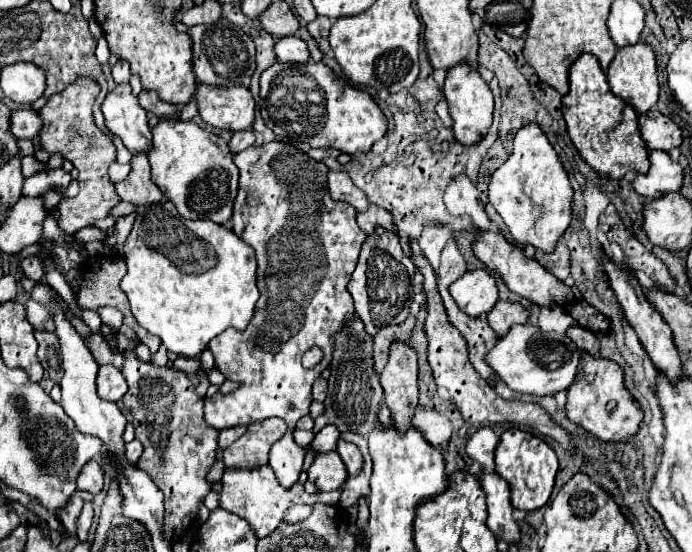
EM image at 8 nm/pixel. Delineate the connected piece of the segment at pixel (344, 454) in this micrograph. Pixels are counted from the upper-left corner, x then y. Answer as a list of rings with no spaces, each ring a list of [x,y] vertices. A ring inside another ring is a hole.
[[[339,440],[339,442],[337,442],[337,452],[339,452],[341,460],[345,462],[347,472],[349,472],[351,476],[357,476],[357,474],[361,472],[361,468],[363,468],[363,458],[361,458],[359,448],[357,448],[355,444],[349,444],[349,442]]]

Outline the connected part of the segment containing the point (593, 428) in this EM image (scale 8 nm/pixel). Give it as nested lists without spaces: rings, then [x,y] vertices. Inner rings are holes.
[[[571,326],[567,330],[567,336],[575,342],[579,350],[587,352],[581,356],[579,378],[567,390],[567,418],[573,424],[583,426],[601,442],[623,442],[633,438],[643,422],[643,410],[627,390],[621,366],[613,360],[595,358],[599,356],[599,338],[597,334],[591,334],[591,330],[583,330],[583,326]]]

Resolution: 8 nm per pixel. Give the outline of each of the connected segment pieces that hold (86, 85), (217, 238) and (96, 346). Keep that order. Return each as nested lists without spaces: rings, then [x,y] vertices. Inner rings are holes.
[[[79,78],[79,82],[67,86],[63,92],[53,94],[49,102],[39,110],[39,116],[43,118],[43,130],[41,130],[41,146],[53,154],[61,152],[65,160],[69,160],[79,170],[79,194],[77,198],[65,198],[59,204],[61,220],[59,226],[65,234],[73,234],[79,228],[91,226],[95,220],[103,220],[109,216],[111,208],[121,202],[121,196],[115,190],[115,182],[109,178],[109,166],[117,160],[115,158],[115,146],[99,132],[99,128],[93,122],[91,106],[99,94],[99,86],[95,82],[89,82],[89,78]]]
[[[161,200],[137,210],[133,230],[125,242],[125,262],[127,274],[121,280],[121,288],[129,298],[135,320],[145,330],[159,336],[167,350],[179,356],[195,358],[207,348],[209,340],[221,334],[225,328],[245,330],[253,320],[259,290],[255,286],[257,264],[251,246],[247,246],[233,234],[233,230],[225,226],[179,218],[179,212],[169,200]]]
[[[92,332],[84,340],[86,346],[91,350],[91,354],[95,356],[97,364],[112,364],[120,369],[123,367],[123,355],[120,352],[113,353],[109,344],[98,333]]]

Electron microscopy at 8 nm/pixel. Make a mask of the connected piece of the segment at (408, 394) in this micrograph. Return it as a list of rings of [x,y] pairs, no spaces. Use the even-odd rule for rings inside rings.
[[[393,342],[389,362],[381,372],[381,384],[385,386],[385,404],[391,410],[393,428],[399,434],[405,434],[411,428],[419,392],[417,354],[409,344]]]

